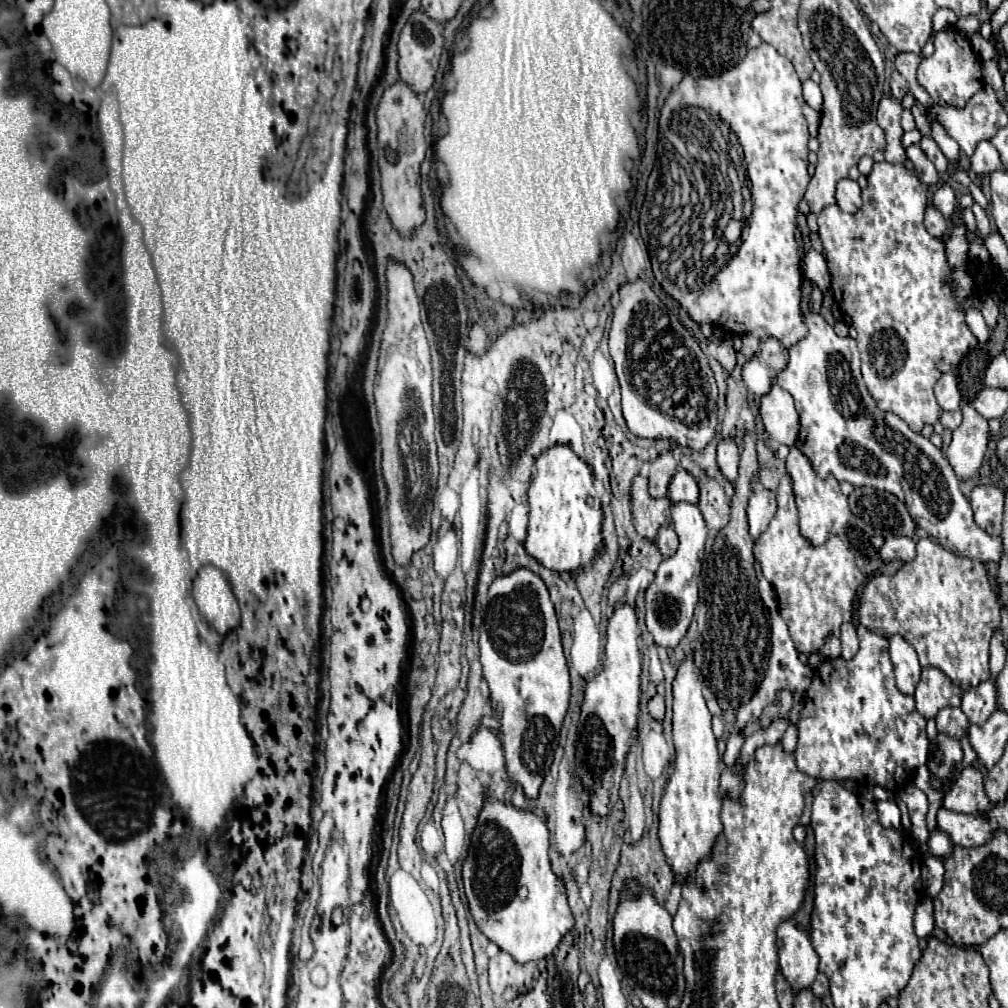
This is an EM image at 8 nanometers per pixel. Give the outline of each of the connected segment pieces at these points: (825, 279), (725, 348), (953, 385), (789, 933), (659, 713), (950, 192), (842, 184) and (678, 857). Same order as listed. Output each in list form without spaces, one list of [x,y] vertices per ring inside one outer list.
[[[814,249],[806,251],[804,269],[806,269],[806,279],[816,283],[822,291],[826,291],[830,287],[830,273],[826,267],[826,259],[818,251],[814,251]]]
[[[724,341],[722,345],[718,345],[716,359],[718,359],[718,363],[720,363],[726,371],[732,371],[732,369],[736,367],[736,351],[728,345],[728,341]]]
[[[948,373],[948,375],[942,375],[934,387],[934,395],[936,395],[936,401],[938,405],[944,409],[944,411],[958,411],[960,409],[960,401],[962,401],[962,395],[958,391],[958,381],[956,381],[956,375],[954,373]]]
[[[786,921],[778,929],[778,967],[794,993],[808,989],[818,975],[818,957],[812,941],[794,921]]]
[[[656,693],[656,695],[648,701],[648,711],[650,711],[650,715],[652,715],[656,721],[662,721],[662,719],[664,719],[664,697]]]
[[[942,185],[938,187],[938,191],[934,193],[932,203],[940,209],[940,213],[944,213],[944,217],[948,219],[948,213],[952,213],[952,209],[956,207],[956,195],[954,189],[950,185]]]
[[[842,179],[836,185],[836,203],[842,211],[848,213],[856,213],[862,205],[862,197],[860,197],[860,187],[856,181],[852,179]]]
[[[688,655],[680,665],[672,681],[674,691],[674,719],[672,719],[672,741],[676,747],[674,773],[664,787],[660,801],[660,843],[666,853],[668,865],[678,881],[690,879],[698,861],[708,857],[716,835],[722,833],[720,821],[720,753],[718,741],[712,733],[712,715],[702,697],[704,679],[696,667],[694,655]]]

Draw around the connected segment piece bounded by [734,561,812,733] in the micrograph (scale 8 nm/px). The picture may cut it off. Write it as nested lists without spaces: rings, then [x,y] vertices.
[[[755,561],[754,568],[756,577],[758,577],[759,593],[762,595],[762,601],[764,601],[764,605],[768,608],[770,615],[769,620],[772,629],[770,638],[771,650],[768,657],[768,671],[766,671],[766,677],[764,677],[762,685],[758,687],[758,691],[754,693],[754,697],[752,697],[746,705],[742,705],[742,707],[736,711],[736,727],[734,727],[736,733],[738,733],[746,723],[758,721],[760,713],[764,711],[764,707],[768,707],[770,703],[774,703],[774,701],[776,701],[776,695],[778,695],[782,689],[788,689],[790,693],[796,693],[796,691],[802,693],[802,691],[806,691],[806,689],[810,687],[810,681],[812,681],[812,669],[806,667],[806,665],[798,659],[798,651],[796,651],[794,643],[792,643],[790,633],[788,633],[788,625],[786,625],[786,621],[780,617],[777,595],[774,593],[774,589],[772,589],[772,585],[764,579],[758,561]]]

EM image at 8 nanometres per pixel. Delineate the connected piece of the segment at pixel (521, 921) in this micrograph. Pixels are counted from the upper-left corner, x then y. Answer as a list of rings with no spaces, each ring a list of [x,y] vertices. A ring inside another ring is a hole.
[[[484,797],[484,805],[478,815],[478,825],[472,831],[468,855],[462,863],[464,893],[468,899],[470,913],[480,931],[502,951],[510,953],[518,963],[550,957],[562,937],[574,927],[574,915],[566,899],[564,881],[554,873],[548,849],[550,831],[546,827],[544,817],[534,811],[516,809],[512,803],[500,801],[496,797]]]

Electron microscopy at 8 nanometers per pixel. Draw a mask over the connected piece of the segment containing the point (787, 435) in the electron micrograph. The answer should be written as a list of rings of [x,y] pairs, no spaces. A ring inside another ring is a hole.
[[[776,381],[760,401],[760,417],[772,443],[782,443],[788,447],[796,445],[796,433],[800,427],[798,413],[794,409],[792,395],[780,389]]]

